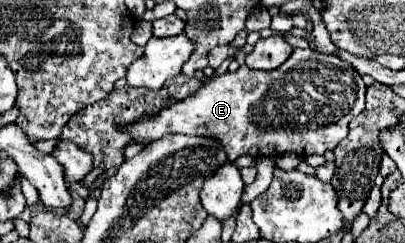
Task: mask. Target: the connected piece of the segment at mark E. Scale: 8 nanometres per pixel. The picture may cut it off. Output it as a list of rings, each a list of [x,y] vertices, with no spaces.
[[[306,48],[306,50],[294,50],[292,56],[286,60],[286,64],[282,64],[272,72],[250,70],[244,64],[236,72],[224,72],[220,76],[214,76],[212,80],[204,82],[200,92],[194,92],[186,100],[174,102],[168,108],[158,110],[152,116],[144,116],[130,126],[122,126],[120,130],[130,134],[132,142],[136,144],[150,144],[168,134],[206,136],[220,144],[220,148],[226,152],[230,162],[234,162],[242,154],[250,154],[252,158],[260,156],[260,144],[262,144],[262,156],[270,156],[270,158],[272,156],[276,158],[276,154],[284,154],[284,152],[294,152],[300,156],[324,154],[326,150],[334,150],[336,144],[342,138],[346,138],[350,120],[364,110],[364,96],[366,96],[366,86],[362,82],[362,76],[348,62]]]

